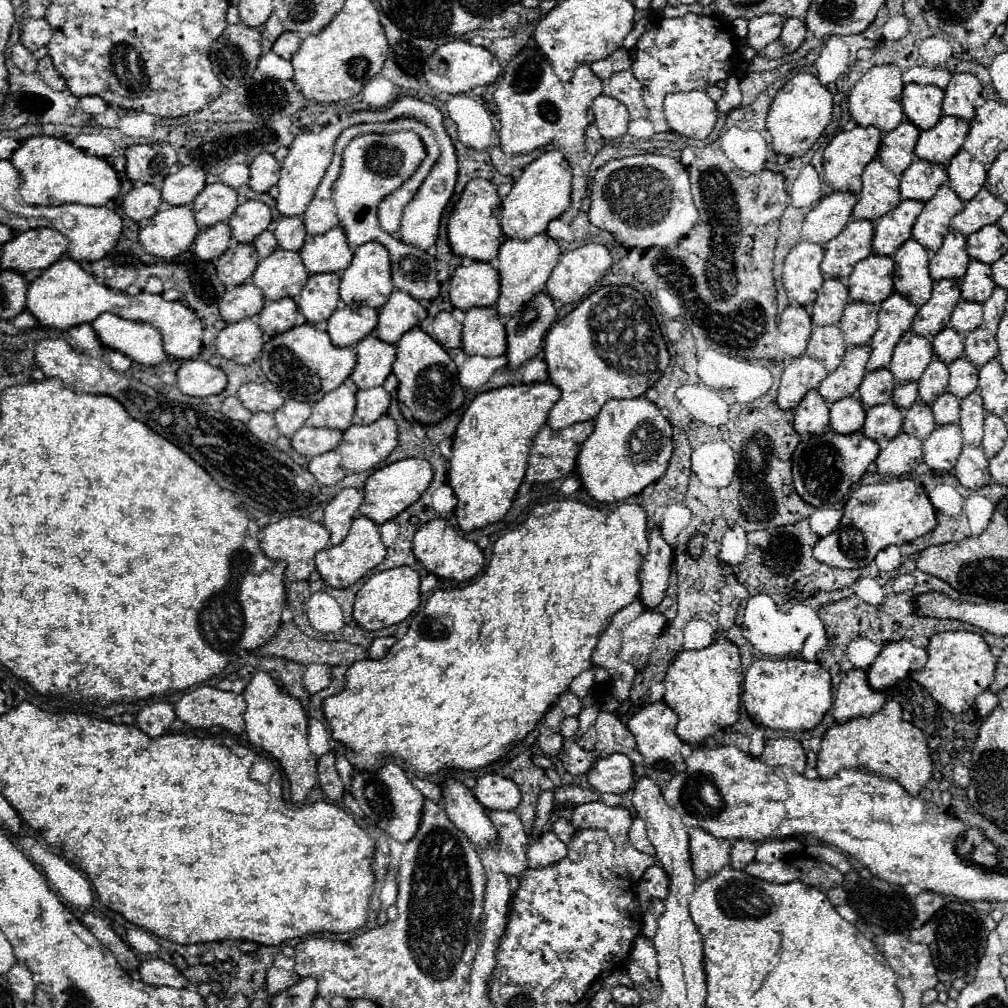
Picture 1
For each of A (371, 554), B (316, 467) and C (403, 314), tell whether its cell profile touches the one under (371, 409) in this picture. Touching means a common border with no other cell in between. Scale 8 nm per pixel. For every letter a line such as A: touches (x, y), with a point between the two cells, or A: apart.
A: apart
B: apart
C: apart

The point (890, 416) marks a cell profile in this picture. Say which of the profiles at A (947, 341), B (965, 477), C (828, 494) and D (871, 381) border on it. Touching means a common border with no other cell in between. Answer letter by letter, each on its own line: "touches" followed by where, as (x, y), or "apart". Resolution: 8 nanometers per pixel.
A: apart
B: apart
C: touches (868, 436)
D: touches (879, 403)

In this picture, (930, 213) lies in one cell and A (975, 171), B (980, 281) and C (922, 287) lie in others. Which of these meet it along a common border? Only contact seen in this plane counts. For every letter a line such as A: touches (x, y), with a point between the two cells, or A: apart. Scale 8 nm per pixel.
A: touches (956, 192)
B: apart
C: touches (921, 243)

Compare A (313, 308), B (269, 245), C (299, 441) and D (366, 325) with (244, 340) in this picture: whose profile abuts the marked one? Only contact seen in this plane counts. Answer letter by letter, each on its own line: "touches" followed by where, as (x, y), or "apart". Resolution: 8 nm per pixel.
A: apart
B: apart
C: apart
D: apart

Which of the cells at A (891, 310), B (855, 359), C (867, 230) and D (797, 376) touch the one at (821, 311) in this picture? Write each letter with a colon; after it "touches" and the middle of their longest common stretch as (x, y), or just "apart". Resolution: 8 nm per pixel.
A: apart
B: apart
C: touches (836, 278)
D: apart

